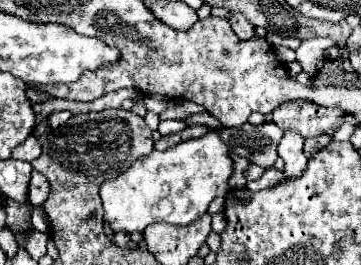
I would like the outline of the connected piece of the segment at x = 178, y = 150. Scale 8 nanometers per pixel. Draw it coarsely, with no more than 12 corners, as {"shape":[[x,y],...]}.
{"shape":[[214,130],[100,186],[114,232],[190,224],[226,196]]}

